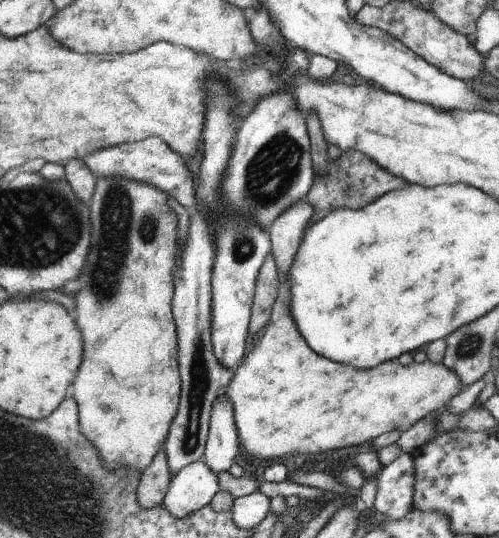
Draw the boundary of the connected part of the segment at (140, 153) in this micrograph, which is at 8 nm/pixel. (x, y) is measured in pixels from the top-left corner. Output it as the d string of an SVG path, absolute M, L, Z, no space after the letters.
M160 137L98 149L96 153L88 153L80 159L75 159L74 162L97 177L128 177L132 181L146 181L148 185L159 186L166 191L166 194L174 197L180 205L188 209L195 204L196 181L186 161Z

